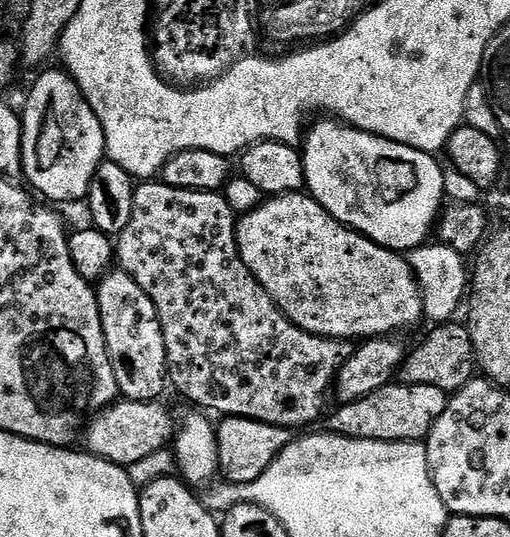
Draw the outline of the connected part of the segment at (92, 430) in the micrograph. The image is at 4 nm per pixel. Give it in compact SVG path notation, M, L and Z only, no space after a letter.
M121 399L89 420L84 432L84 450L100 459L111 461L117 467L129 468L143 457L168 448L175 439L175 419L164 407L164 402L140 403Z

